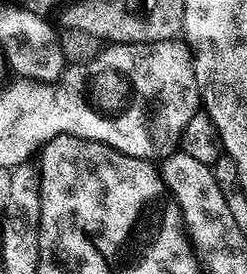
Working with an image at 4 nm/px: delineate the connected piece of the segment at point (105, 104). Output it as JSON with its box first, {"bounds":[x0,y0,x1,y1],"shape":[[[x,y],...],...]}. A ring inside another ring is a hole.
{"bounds":[81,40,201,159],"shape":[[[186,40],[132,45],[107,43],[97,56],[83,65],[89,71],[81,81],[83,105],[107,123],[115,123],[117,113],[125,107],[125,129],[129,131],[105,133],[109,147],[144,159],[169,157],[180,148],[186,124],[201,109],[195,59]],[[97,65],[101,65],[101,69],[95,71]]]}

